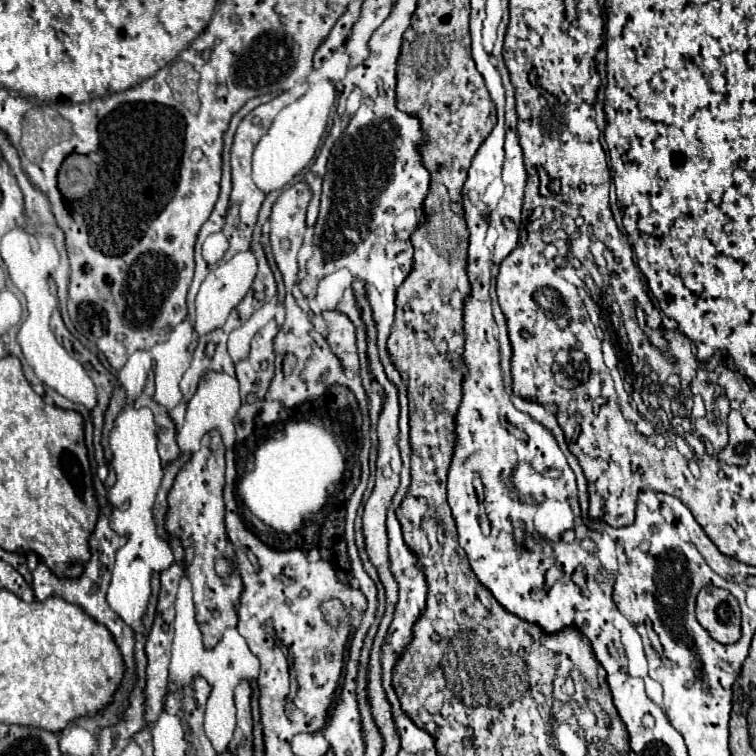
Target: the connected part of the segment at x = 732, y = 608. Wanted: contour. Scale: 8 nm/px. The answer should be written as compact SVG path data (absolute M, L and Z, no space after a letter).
M704 586L696 600L696 618L720 644L734 644L742 636L740 604L724 588Z

